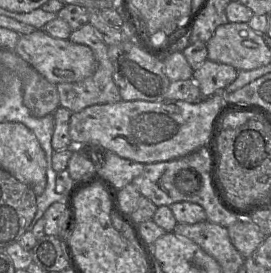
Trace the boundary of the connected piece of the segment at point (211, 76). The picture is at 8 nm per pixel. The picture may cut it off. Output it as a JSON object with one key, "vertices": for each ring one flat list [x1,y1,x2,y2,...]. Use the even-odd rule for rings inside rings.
{"vertices":[[207,59,193,71,192,80,199,87,203,97,210,97,216,93,221,93,237,78,238,72,231,65]]}

